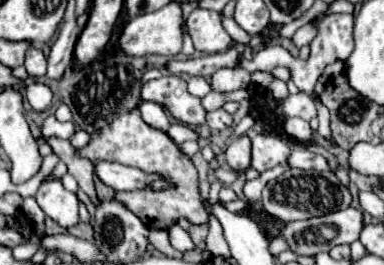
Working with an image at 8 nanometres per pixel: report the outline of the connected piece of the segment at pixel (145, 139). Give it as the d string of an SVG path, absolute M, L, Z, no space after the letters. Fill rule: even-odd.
M131 109L123 115L119 115L109 125L97 129L91 133L89 143L79 151L81 157L87 159L109 159L117 161L129 167L137 167L145 173L157 173L163 175L165 181L169 181L169 189L165 191L117 191L115 201L121 201L131 213L141 217L149 229L167 229L175 225L179 219L187 219L191 225L207 225L209 215L201 203L199 189L197 189L197 169L191 163L187 155L179 151L179 147L169 139L167 133L149 127L141 115L139 109Z

